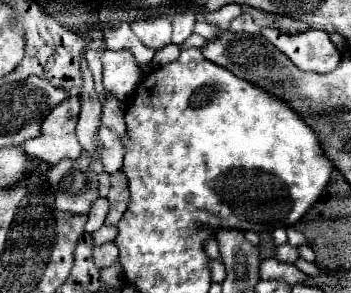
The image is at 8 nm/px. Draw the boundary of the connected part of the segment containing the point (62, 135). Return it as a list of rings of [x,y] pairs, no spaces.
[[[72,95],[46,115],[42,123],[42,135],[26,141],[22,149],[28,155],[38,157],[46,163],[58,163],[66,157],[76,159],[82,153],[82,147],[76,139],[78,115],[80,115],[80,97]]]

